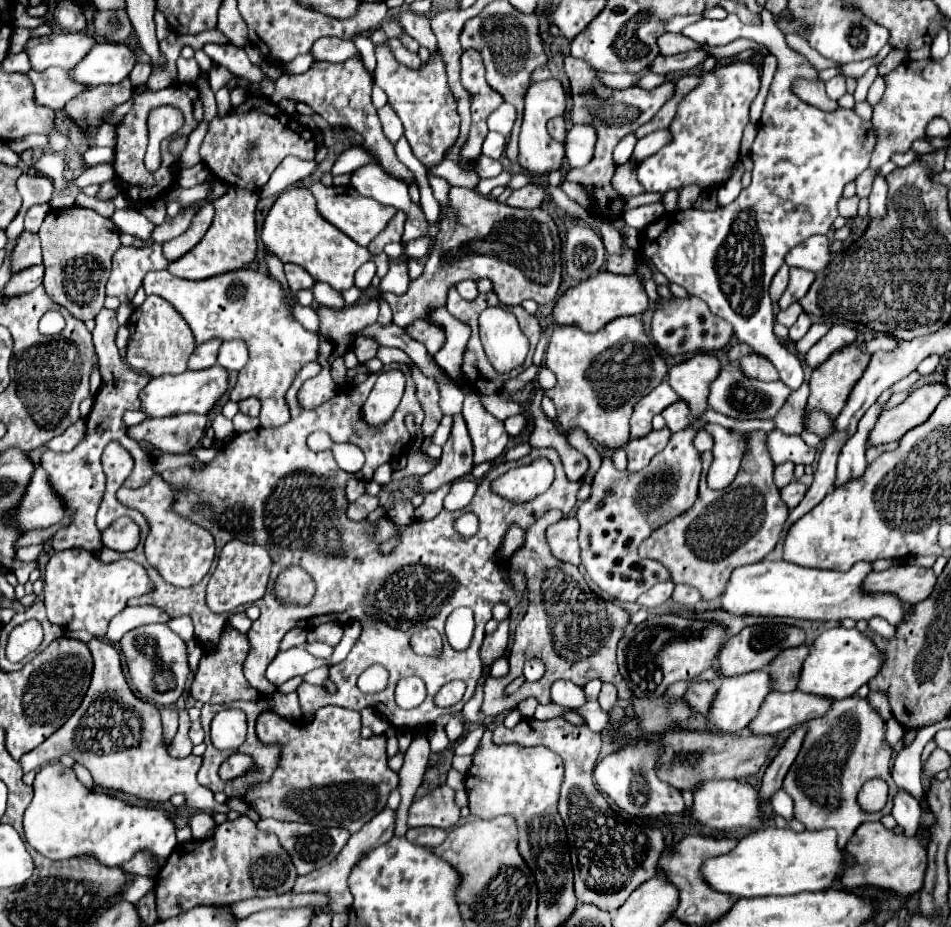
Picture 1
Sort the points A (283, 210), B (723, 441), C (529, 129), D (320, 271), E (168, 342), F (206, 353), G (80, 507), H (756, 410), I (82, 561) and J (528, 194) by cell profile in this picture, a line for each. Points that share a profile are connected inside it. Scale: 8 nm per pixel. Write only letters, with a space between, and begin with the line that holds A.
A D
B
C
E
F
G
H
I
J

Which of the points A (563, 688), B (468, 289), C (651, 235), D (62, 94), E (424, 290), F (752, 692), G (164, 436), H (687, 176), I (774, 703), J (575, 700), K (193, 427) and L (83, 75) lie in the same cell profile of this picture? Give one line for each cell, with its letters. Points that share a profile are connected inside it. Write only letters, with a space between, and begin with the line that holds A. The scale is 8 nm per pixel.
A J
B
C
D
E
F
G K
H
I
L

